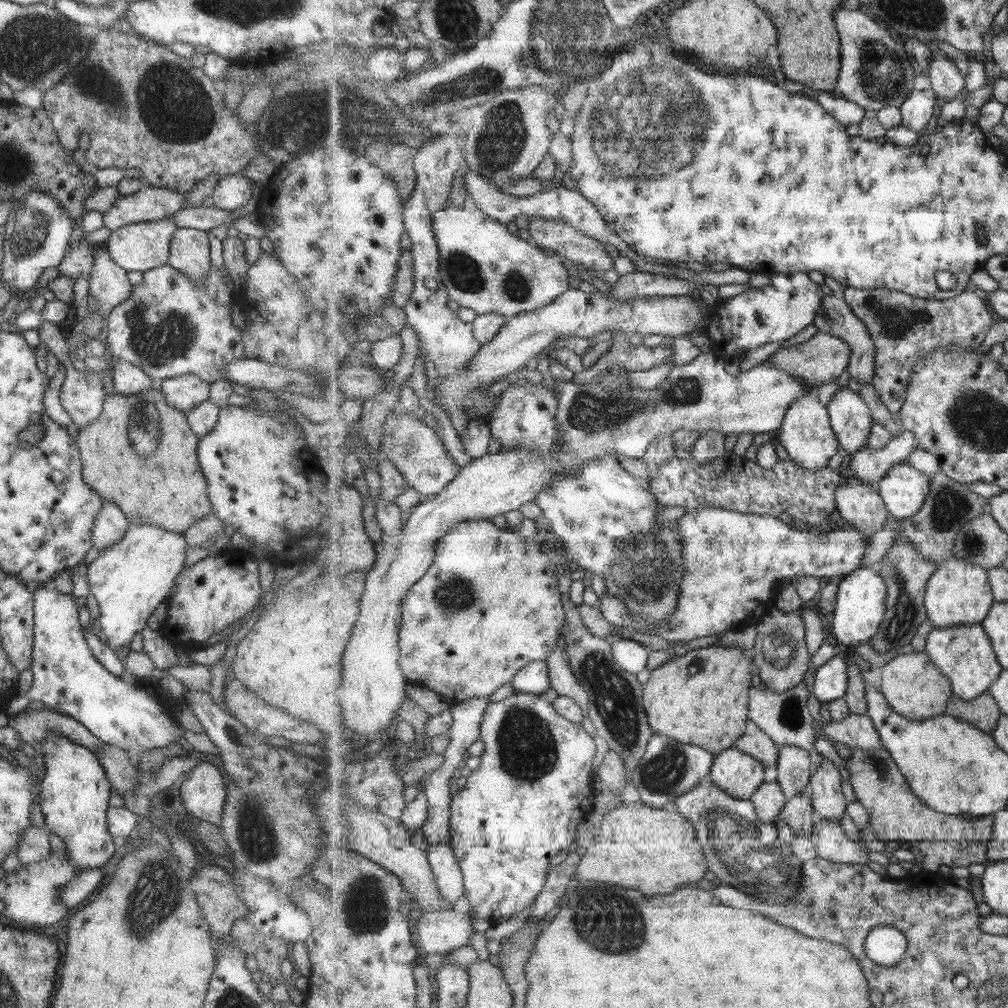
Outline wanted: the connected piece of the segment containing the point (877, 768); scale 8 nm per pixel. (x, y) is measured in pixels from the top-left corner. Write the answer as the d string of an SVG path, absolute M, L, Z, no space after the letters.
M852 748L846 766L850 773L850 784L865 810L870 814L870 826L874 836L881 841L909 840L909 842L989 842L994 837L994 815L945 814L929 808L907 782L906 775L894 761L892 754L884 748L868 751Z

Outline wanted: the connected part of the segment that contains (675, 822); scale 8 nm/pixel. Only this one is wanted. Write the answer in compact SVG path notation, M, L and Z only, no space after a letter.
M639 801L634 805L623 805L610 810L603 818L601 826L601 842L593 844L583 856L579 866L579 880L601 880L627 888L643 890L645 894L671 894L679 886L687 882L699 882L707 874L709 866L703 847L699 844L694 824L677 809L668 811L648 806Z

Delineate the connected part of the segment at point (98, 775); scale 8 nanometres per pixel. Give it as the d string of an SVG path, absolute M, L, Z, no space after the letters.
M57 733L46 735L38 748L42 754L44 773L37 799L45 828L65 843L64 854L76 870L101 868L113 854L114 847L112 836L106 829L111 784L95 754L63 736L57 736Z

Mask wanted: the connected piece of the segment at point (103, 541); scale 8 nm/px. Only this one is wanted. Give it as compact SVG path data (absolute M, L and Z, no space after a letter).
M102 502L101 510L97 513L91 529L91 543L98 552L119 543L128 528L128 521L122 510L115 504Z

